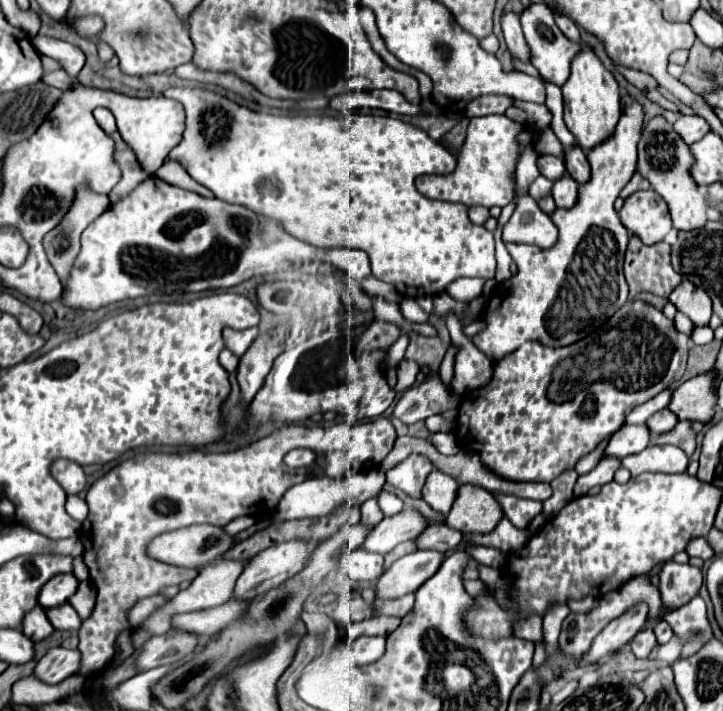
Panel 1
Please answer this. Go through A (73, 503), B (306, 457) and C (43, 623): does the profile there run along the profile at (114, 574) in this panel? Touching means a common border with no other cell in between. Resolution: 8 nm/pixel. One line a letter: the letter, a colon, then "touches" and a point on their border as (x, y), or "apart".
A: touches (86, 506)
B: touches (289, 466)
C: apart

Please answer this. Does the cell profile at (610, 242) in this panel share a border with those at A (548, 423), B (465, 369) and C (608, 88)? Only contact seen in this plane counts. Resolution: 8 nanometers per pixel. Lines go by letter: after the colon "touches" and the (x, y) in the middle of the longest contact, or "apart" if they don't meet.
A: touches (560, 346)
B: touches (480, 351)
C: touches (615, 126)

